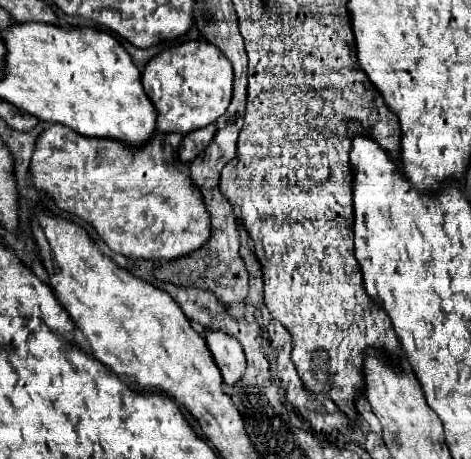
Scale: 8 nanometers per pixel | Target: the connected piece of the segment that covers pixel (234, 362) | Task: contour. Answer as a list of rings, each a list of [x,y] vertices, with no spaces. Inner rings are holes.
[[[206,331],[206,343],[216,365],[222,371],[224,383],[228,387],[234,387],[246,371],[246,357],[242,345],[238,343],[238,339],[222,331]]]

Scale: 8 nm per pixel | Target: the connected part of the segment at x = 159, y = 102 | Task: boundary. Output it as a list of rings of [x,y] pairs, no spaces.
[[[204,39],[184,41],[158,53],[148,61],[142,73],[144,91],[160,113],[158,131],[186,135],[190,131],[196,131],[198,127],[216,123],[216,119],[230,105],[232,77],[232,65],[226,55],[222,55],[218,47]]]

